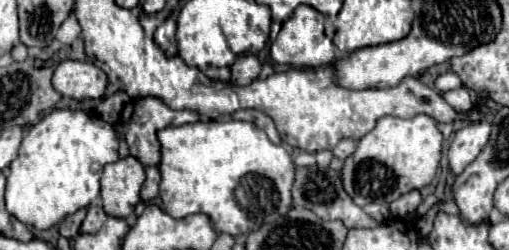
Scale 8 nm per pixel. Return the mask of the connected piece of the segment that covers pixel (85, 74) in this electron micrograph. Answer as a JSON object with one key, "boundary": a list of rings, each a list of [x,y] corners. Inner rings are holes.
{"boundary":[[[63,61],[53,73],[55,89],[77,101],[101,99],[107,83],[107,75],[91,61]]]}

